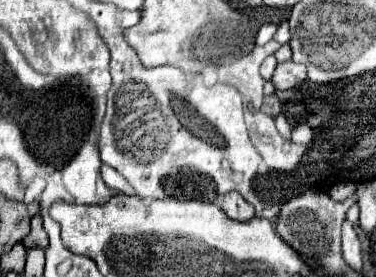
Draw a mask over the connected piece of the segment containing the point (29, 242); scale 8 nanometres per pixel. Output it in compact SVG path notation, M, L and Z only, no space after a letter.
M35 215L35 217L31 219L31 231L29 231L29 235L25 237L23 245L25 245L25 249L31 249L31 247L41 247L41 249L47 249L49 241L47 241L47 237L45 237L45 231L43 231L41 217L39 217L39 215Z

